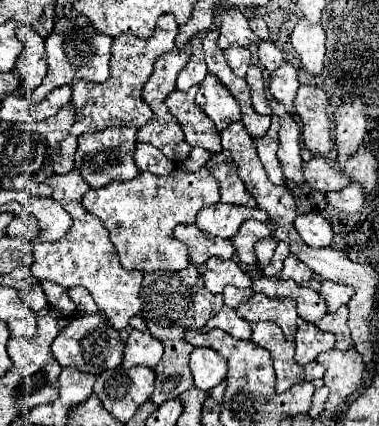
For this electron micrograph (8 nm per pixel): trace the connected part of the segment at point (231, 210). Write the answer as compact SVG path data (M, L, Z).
M215 203L211 207L205 207L197 215L197 227L209 235L231 239L243 221L255 219L255 221L267 221L267 213L263 213L257 207L243 207L243 205L225 205Z

